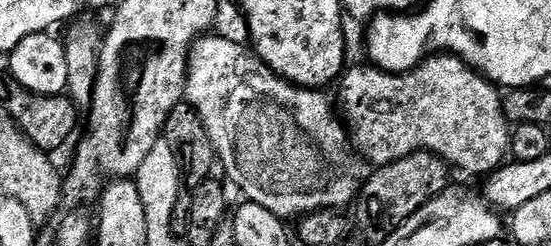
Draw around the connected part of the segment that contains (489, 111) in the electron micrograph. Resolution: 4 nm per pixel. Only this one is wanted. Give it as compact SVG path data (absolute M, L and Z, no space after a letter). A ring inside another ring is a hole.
M446 52L432 53L430 56L424 58L419 65L414 66L411 70L406 70L403 74L388 74L386 70L380 70L379 67L374 64L366 65L367 66L355 66L352 70L350 67L350 69L338 79L339 102L337 98L337 106L341 111L342 117L345 119L345 126L349 131L349 141L355 153L358 154L360 158L370 163L372 167L378 168L390 162L396 162L405 156L416 154L418 150L425 150L428 154L436 154L438 158L444 158L452 167L460 166L467 174L483 174L482 176L487 176L504 165L511 145L512 127L509 125L505 112L503 111L503 100L500 91L497 89L494 82L488 82L478 70L473 69L472 66L465 65L460 58Z

